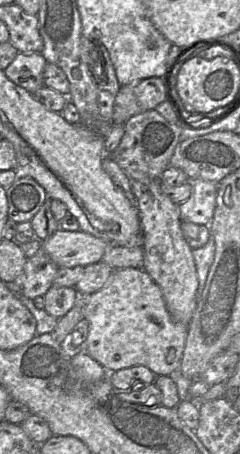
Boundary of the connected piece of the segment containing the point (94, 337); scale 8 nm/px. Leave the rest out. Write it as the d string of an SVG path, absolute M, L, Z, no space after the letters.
M128 267L114 270L100 290L85 298L83 318L89 323L85 351L107 372L139 365L149 368L157 376L170 376L179 370L187 337L187 325L177 322L171 316L160 288L144 269Z

